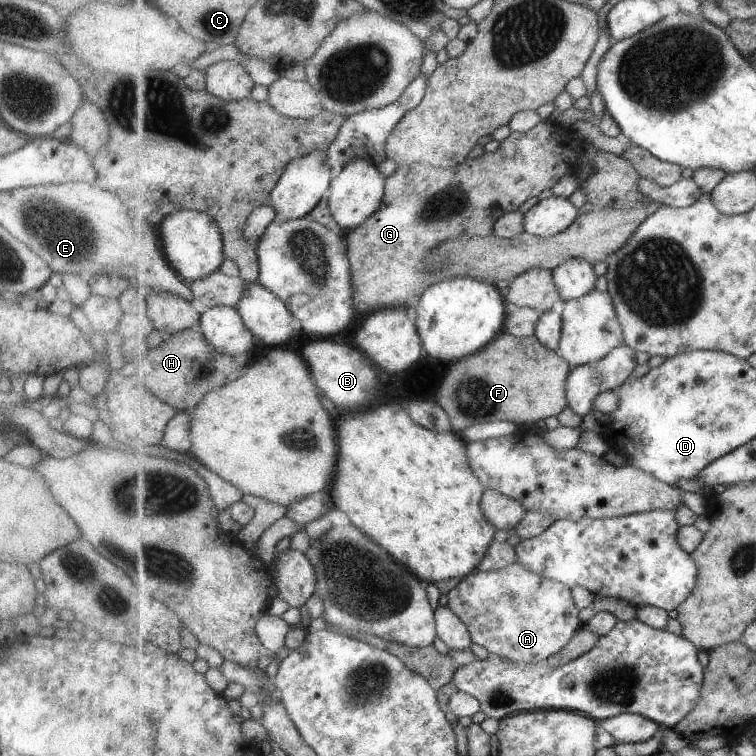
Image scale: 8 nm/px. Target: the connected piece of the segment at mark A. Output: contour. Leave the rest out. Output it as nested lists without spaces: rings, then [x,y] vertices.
[[[518,562],[503,570],[471,574],[447,596],[447,605],[467,624],[473,642],[517,665],[548,659],[565,648],[583,628],[573,590],[563,582],[543,578]]]

